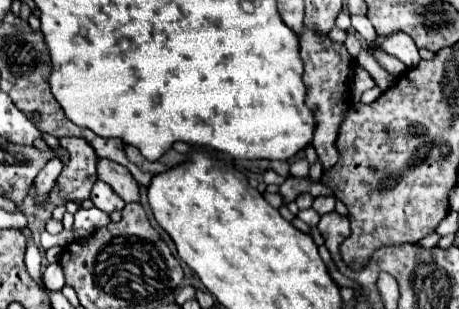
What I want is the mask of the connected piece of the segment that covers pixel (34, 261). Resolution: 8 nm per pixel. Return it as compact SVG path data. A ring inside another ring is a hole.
M30 241L26 249L26 267L28 267L28 273L38 281L40 279L40 251L34 245L34 241Z

